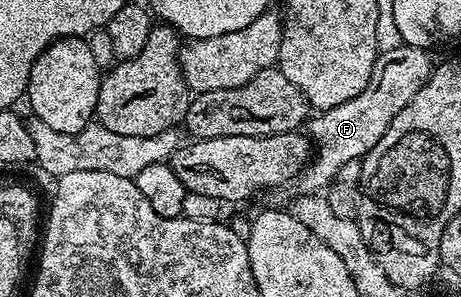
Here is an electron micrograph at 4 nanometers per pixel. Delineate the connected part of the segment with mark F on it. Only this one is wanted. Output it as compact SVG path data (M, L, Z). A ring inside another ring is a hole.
M403 43L394 47L394 51L380 53L374 63L370 83L366 83L366 87L362 87L354 99L317 112L307 122L306 133L314 146L314 152L298 178L298 185L304 188L301 190L327 190L334 175L338 175L338 170L342 168L342 163L360 161L369 153L374 143L386 135L398 111L402 111L402 107L406 107L406 103L410 103L410 99L414 99L414 95L418 95L418 91L430 79L434 61L428 56L429 50Z

